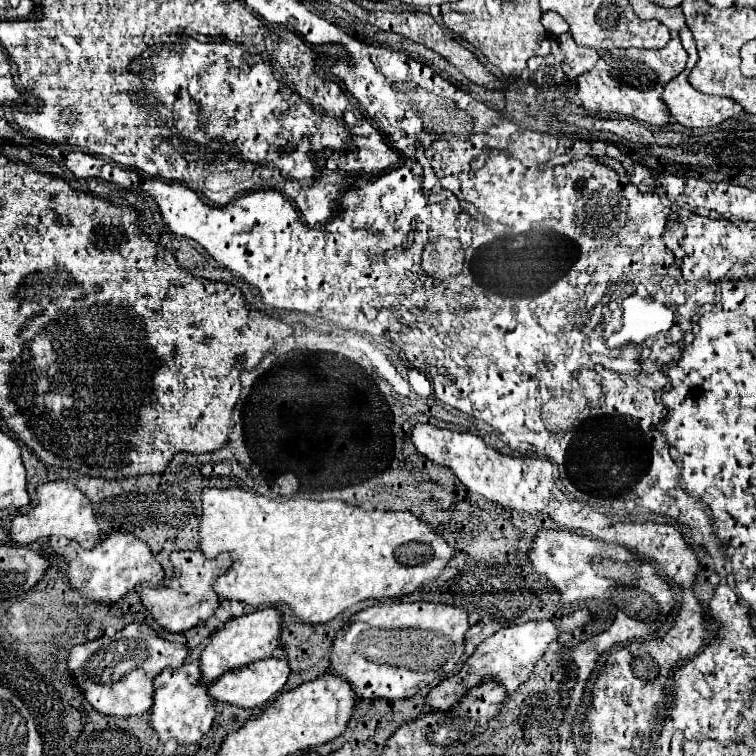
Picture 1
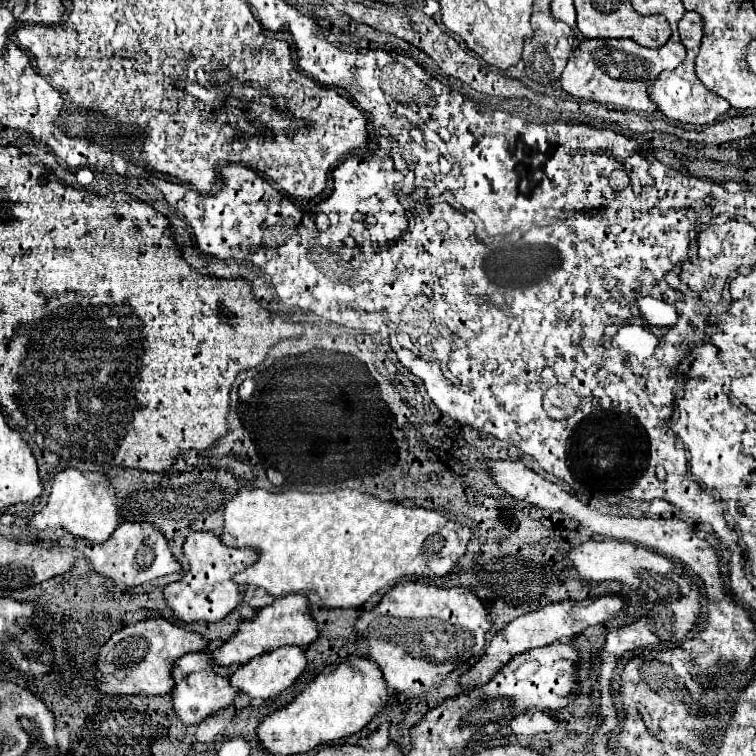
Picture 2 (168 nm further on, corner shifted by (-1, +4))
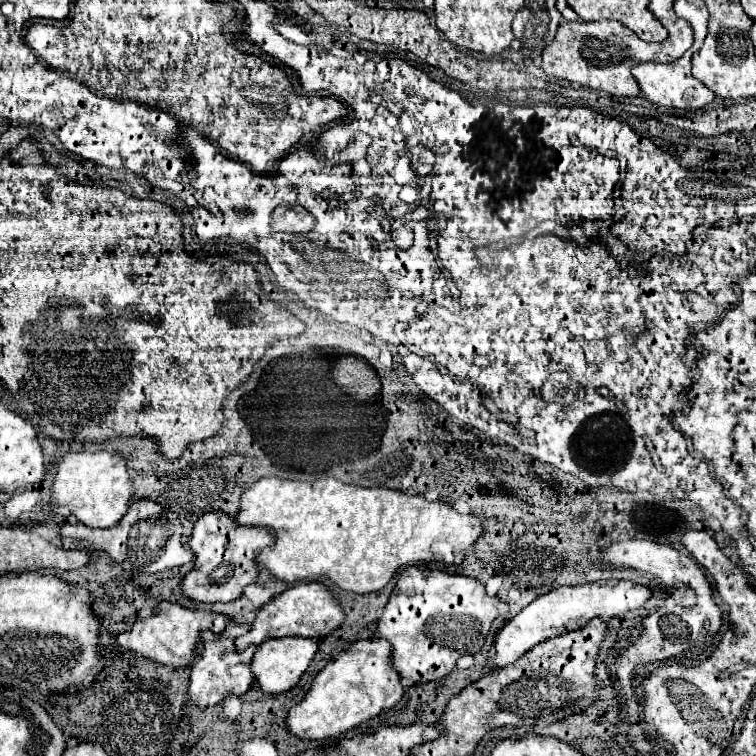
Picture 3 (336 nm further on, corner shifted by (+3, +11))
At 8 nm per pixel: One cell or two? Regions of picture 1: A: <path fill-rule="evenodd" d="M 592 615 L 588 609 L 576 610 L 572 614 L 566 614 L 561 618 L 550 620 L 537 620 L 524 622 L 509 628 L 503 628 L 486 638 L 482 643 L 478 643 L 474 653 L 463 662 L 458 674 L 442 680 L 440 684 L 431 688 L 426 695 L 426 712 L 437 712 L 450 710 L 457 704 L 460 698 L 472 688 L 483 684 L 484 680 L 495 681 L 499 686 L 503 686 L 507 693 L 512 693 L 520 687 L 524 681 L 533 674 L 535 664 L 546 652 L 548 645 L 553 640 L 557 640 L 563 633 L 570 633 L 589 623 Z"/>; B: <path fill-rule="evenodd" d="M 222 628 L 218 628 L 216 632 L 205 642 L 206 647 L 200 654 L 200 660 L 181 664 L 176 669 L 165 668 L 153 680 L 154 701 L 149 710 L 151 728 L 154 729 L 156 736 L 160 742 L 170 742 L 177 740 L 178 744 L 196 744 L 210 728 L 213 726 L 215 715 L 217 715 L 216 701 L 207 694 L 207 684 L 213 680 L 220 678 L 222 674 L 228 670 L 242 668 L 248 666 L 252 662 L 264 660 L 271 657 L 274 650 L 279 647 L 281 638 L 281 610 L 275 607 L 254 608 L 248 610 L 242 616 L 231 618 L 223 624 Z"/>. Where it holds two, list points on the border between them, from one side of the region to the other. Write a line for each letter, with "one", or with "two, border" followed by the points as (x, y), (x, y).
A: one
B: two, border (199, 661), (200, 680), (206, 685)

